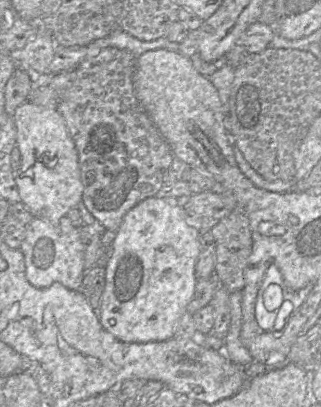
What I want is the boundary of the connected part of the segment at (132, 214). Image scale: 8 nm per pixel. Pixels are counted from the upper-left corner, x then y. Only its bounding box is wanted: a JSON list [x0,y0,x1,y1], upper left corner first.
[99,196,200,343]

